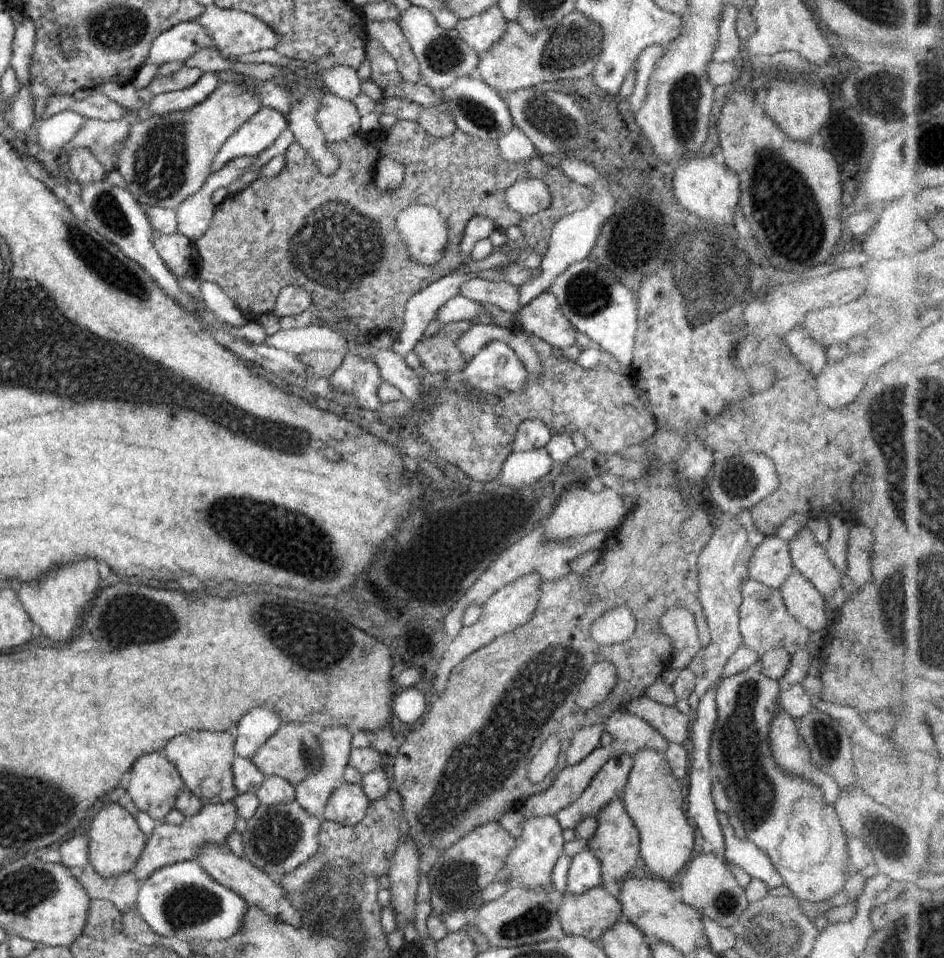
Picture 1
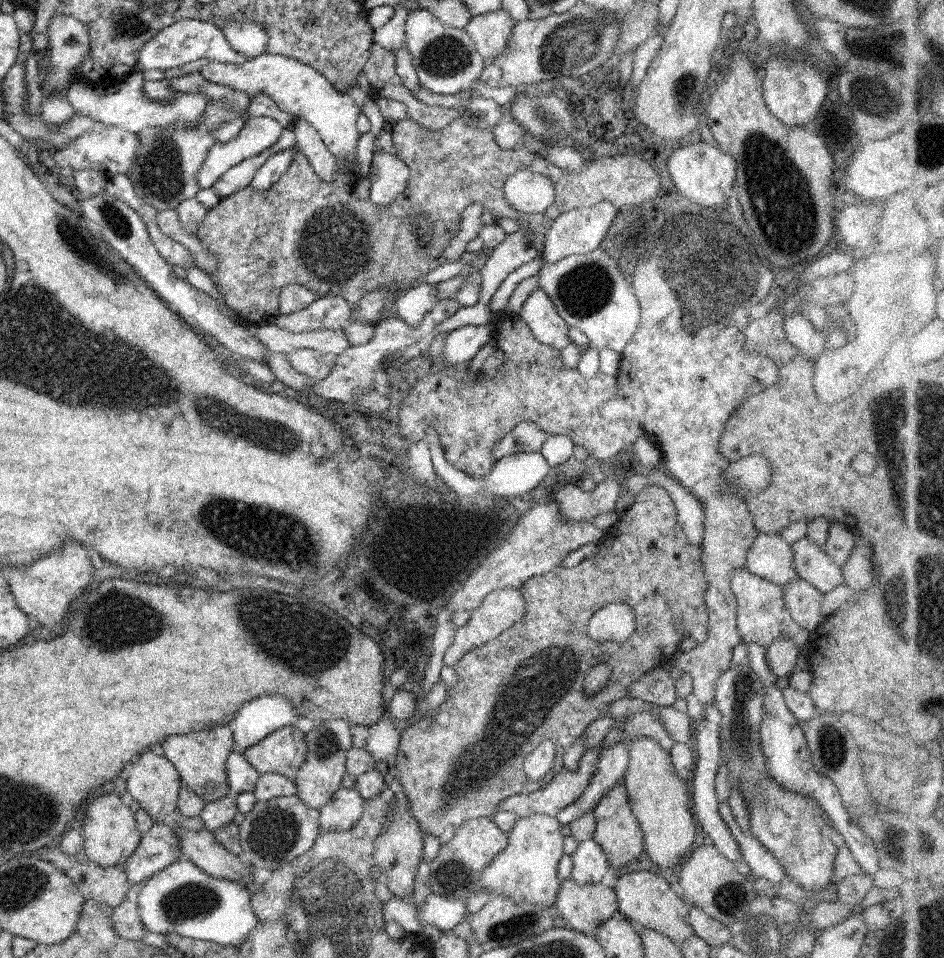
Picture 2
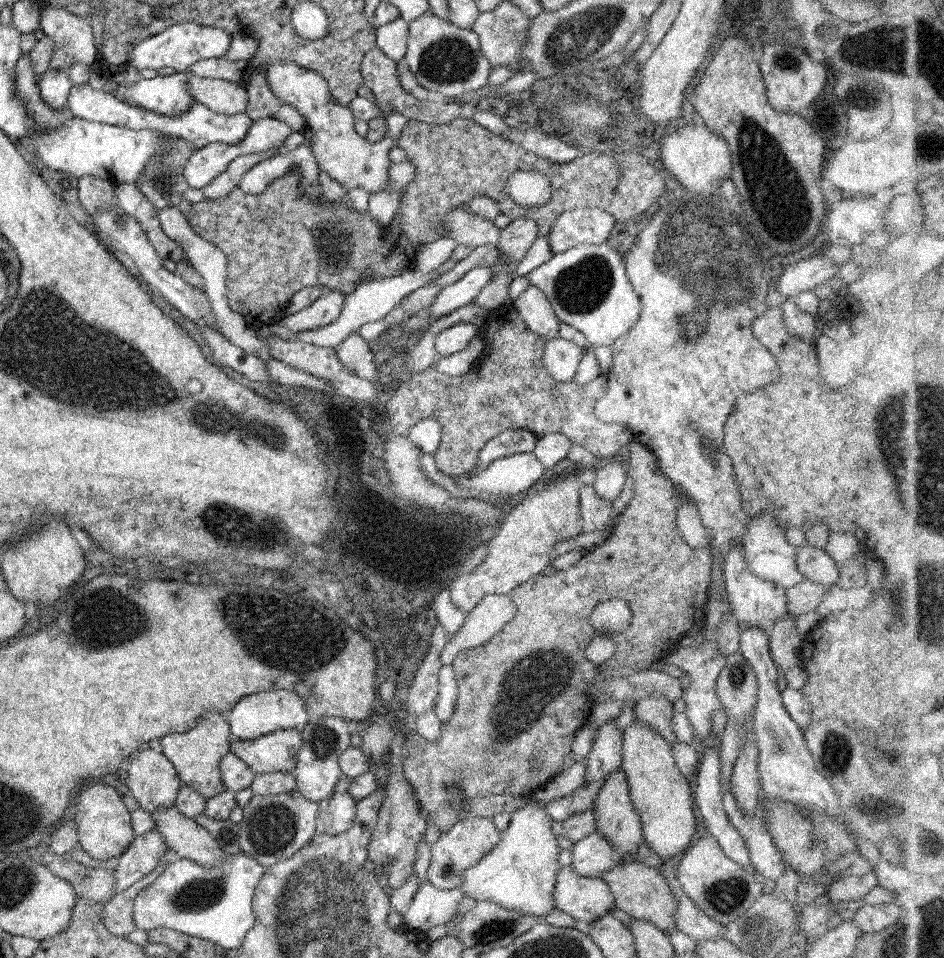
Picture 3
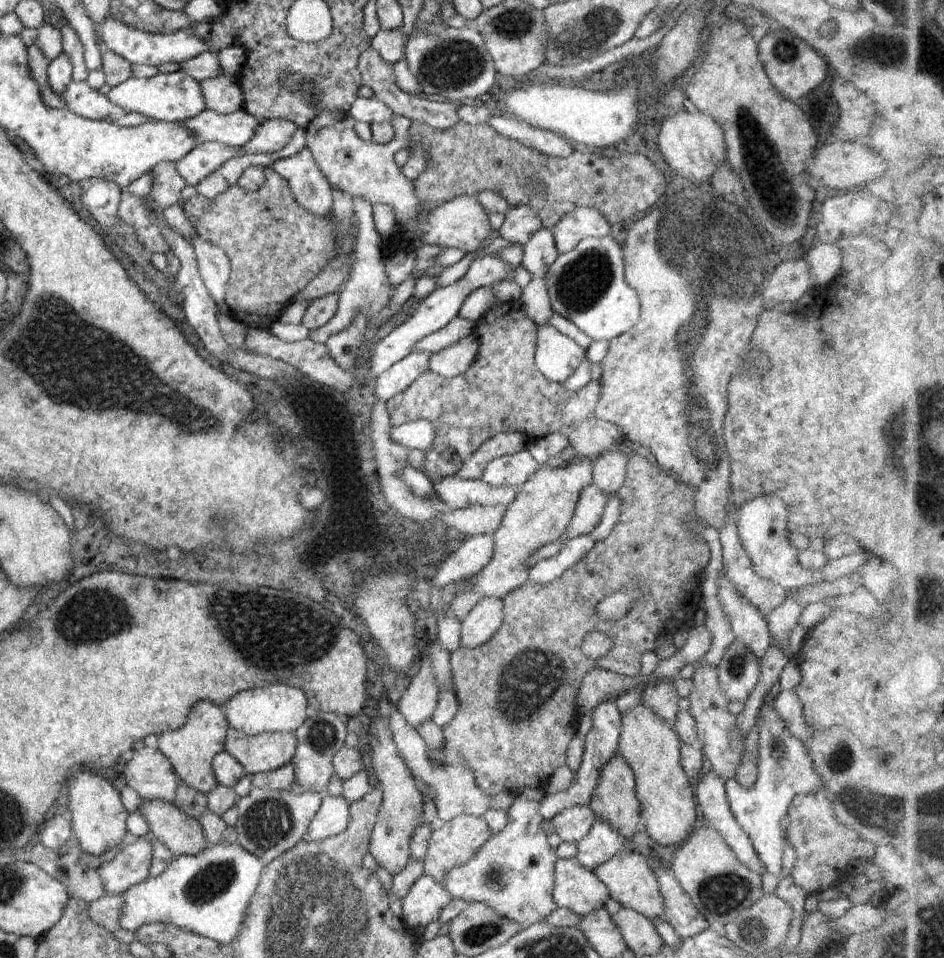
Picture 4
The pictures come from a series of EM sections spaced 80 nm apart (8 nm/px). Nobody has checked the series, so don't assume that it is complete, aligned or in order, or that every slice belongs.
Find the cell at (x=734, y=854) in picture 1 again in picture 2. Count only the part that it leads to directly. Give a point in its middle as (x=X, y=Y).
(x=763, y=864)

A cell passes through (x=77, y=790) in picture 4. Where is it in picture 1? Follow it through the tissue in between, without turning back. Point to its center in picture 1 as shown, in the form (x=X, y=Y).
(x=115, y=844)

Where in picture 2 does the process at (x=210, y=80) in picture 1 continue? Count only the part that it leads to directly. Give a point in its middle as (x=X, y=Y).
(x=130, y=110)

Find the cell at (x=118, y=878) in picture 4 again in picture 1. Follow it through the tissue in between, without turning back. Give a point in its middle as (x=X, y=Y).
(x=171, y=844)

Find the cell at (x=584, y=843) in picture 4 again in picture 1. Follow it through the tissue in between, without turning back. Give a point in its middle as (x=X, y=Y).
(x=585, y=874)

